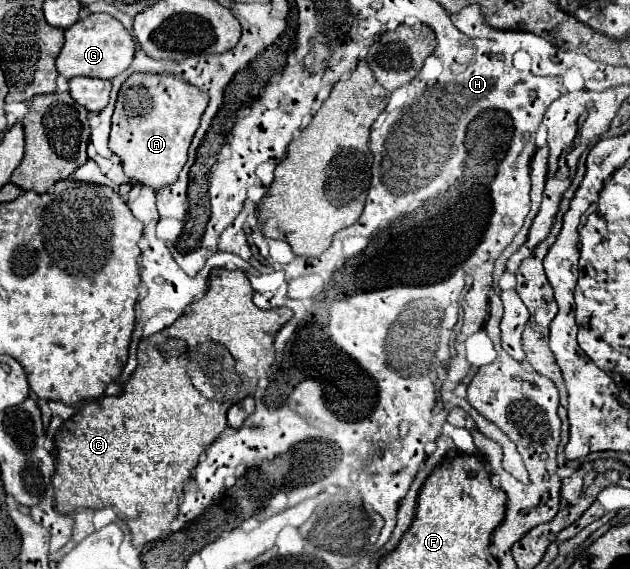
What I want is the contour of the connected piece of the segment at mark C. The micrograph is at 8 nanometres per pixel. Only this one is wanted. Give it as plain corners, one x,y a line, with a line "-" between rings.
214,268
210,272
210,280
208,280
208,290
204,294
202,300
192,302
186,312
168,328
160,330
158,334
140,340
138,344
138,366
132,372
130,380
124,384
122,392
118,396
102,396
90,402
84,402
78,406
76,416
72,416
70,420
66,420
56,436
54,436
54,446
58,450
58,466
56,472
52,476
52,486
56,492
56,510
60,514
72,514
80,508
90,508
90,510
98,510
98,508
114,508
114,512
128,524
130,532
132,532
132,542
134,546
142,548
146,542
158,540
170,533
170,524
172,520
178,516
178,496
182,494
182,484
186,478
190,478
190,470
198,464
200,454
224,432
226,428
226,412
230,406
238,404
240,400
244,400
246,396
256,392
256,384
258,378
264,376
268,372
268,368
274,364
274,338
278,334
278,330
292,318
292,310
290,308
272,308
272,310
260,310
258,306
254,306
252,302
252,286
248,276
242,270
226,270
226,268

